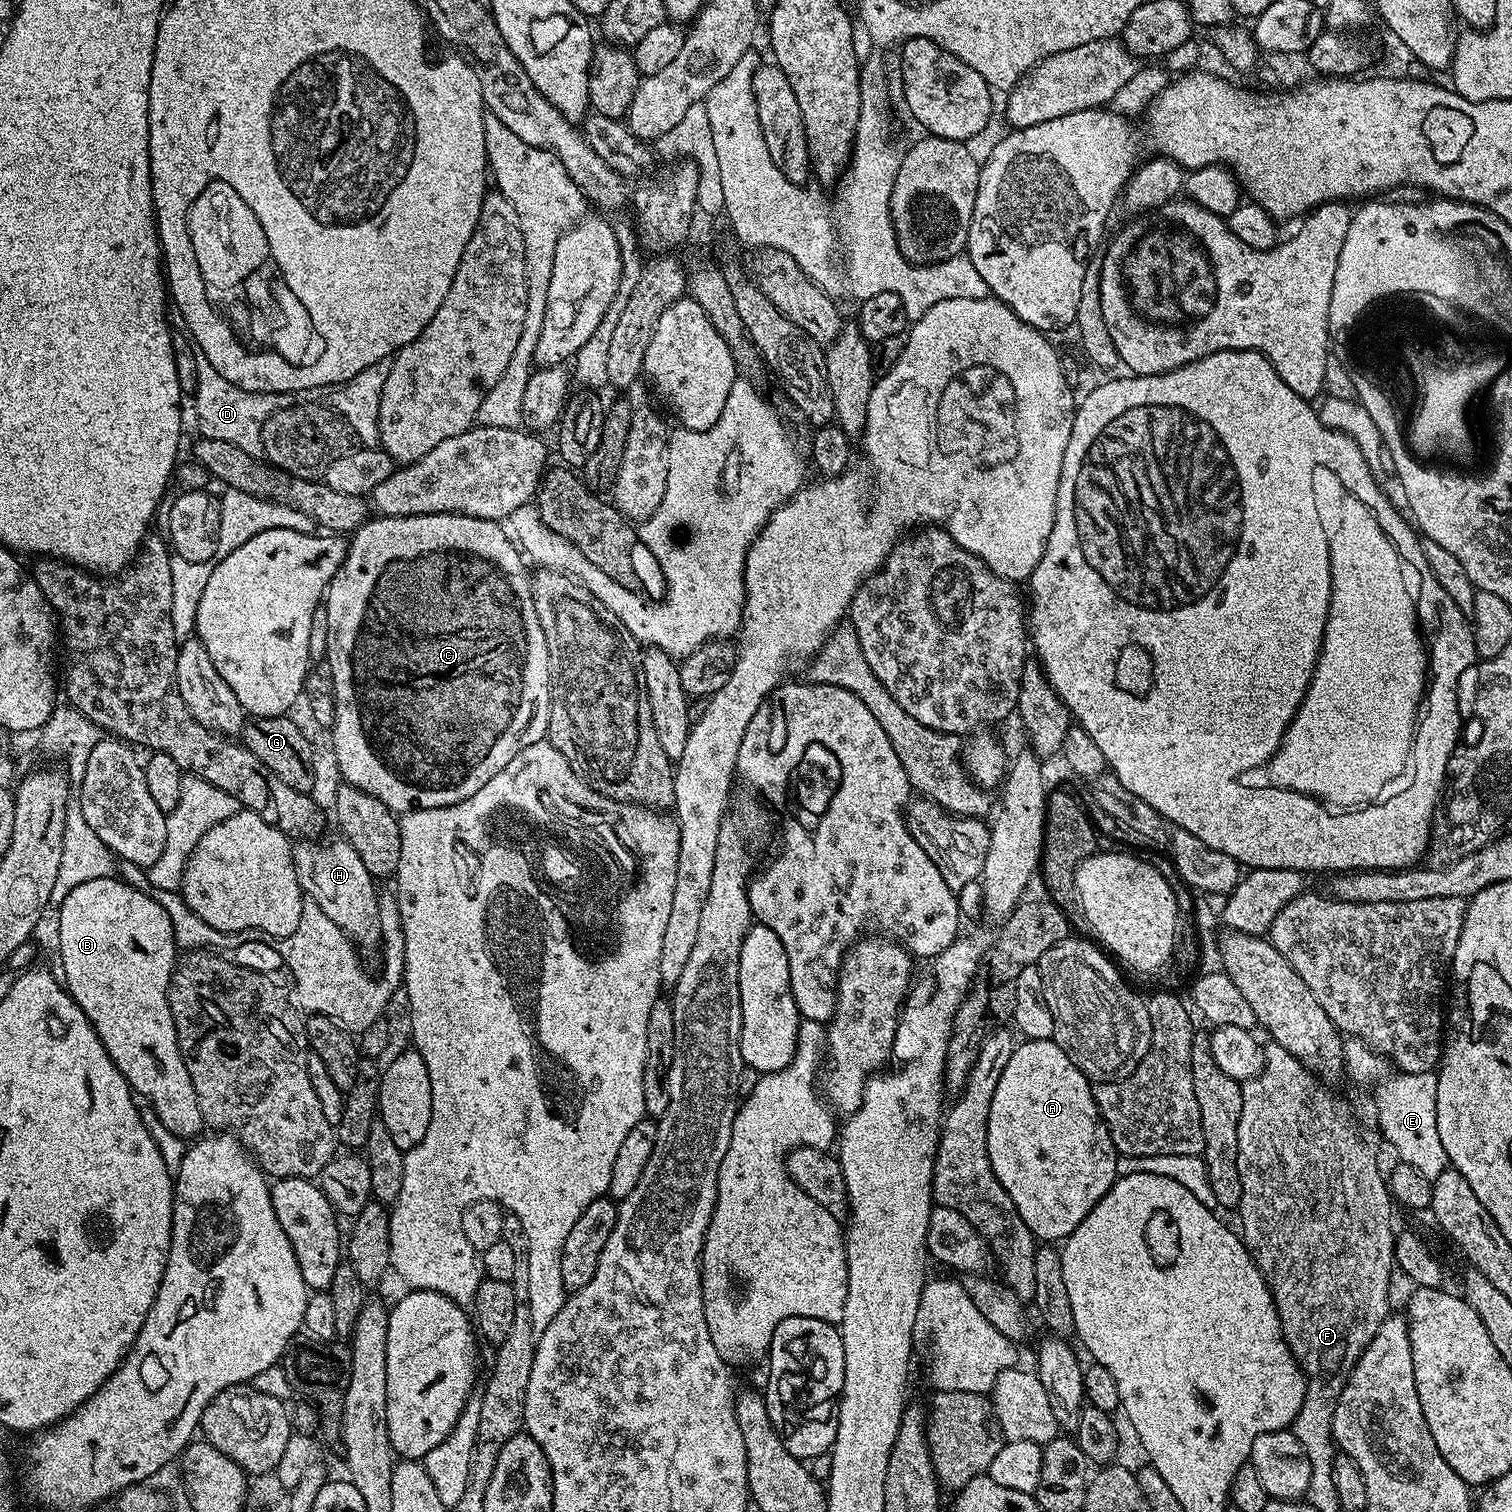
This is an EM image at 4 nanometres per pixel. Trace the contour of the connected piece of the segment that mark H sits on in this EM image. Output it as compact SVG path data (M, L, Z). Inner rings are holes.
M304 838L293 847L292 857L298 874L300 889L307 899L318 902L330 918L339 926L357 949L381 947L382 944L382 908L376 897L377 881L362 866L362 858L358 858L358 850L350 846L343 838L324 840L319 844L316 838Z

